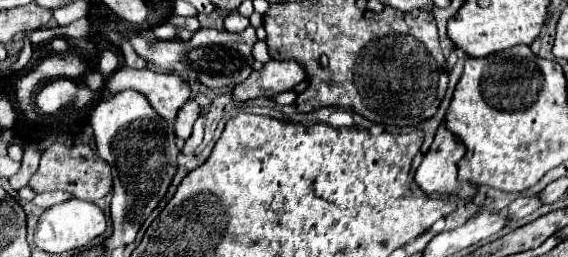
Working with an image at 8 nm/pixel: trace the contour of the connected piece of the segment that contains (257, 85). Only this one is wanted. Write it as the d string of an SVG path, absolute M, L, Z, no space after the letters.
M269 61L261 71L253 71L249 79L233 89L233 101L243 103L259 97L273 97L293 89L305 79L305 71L295 61Z

